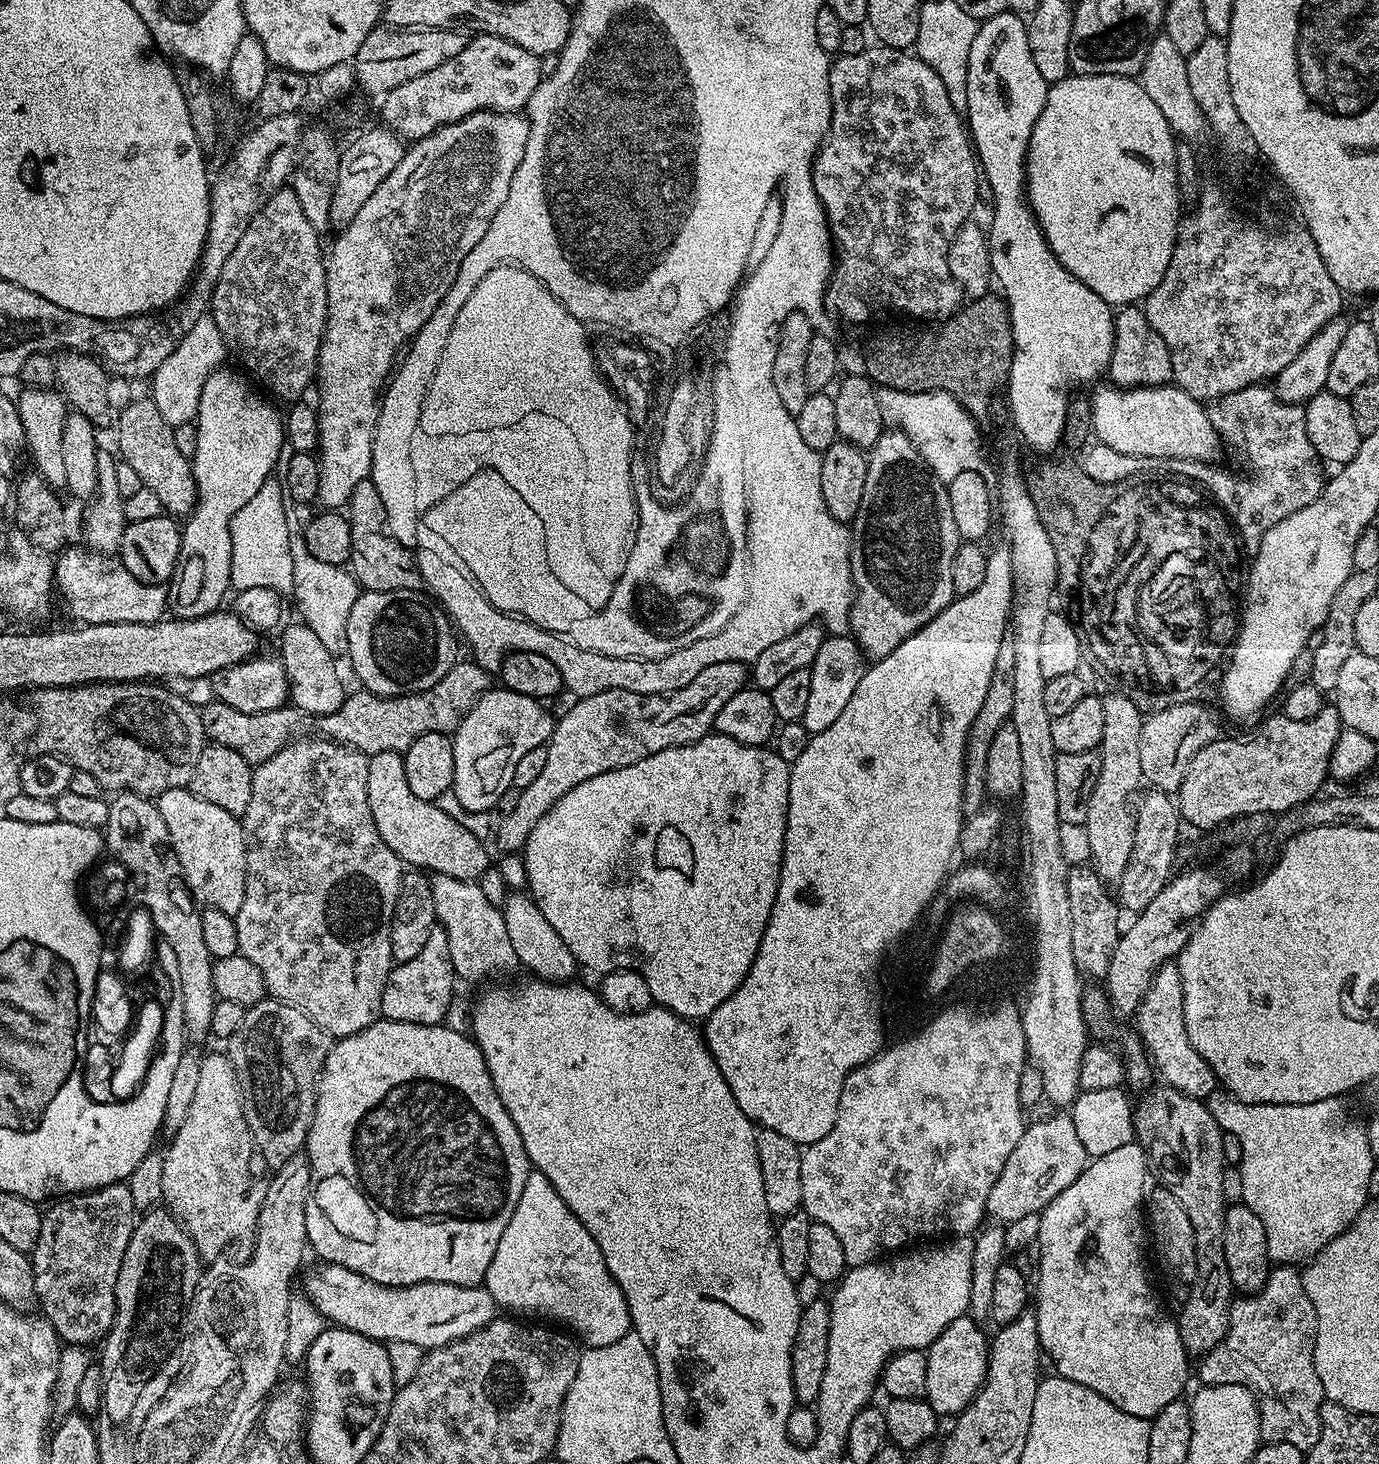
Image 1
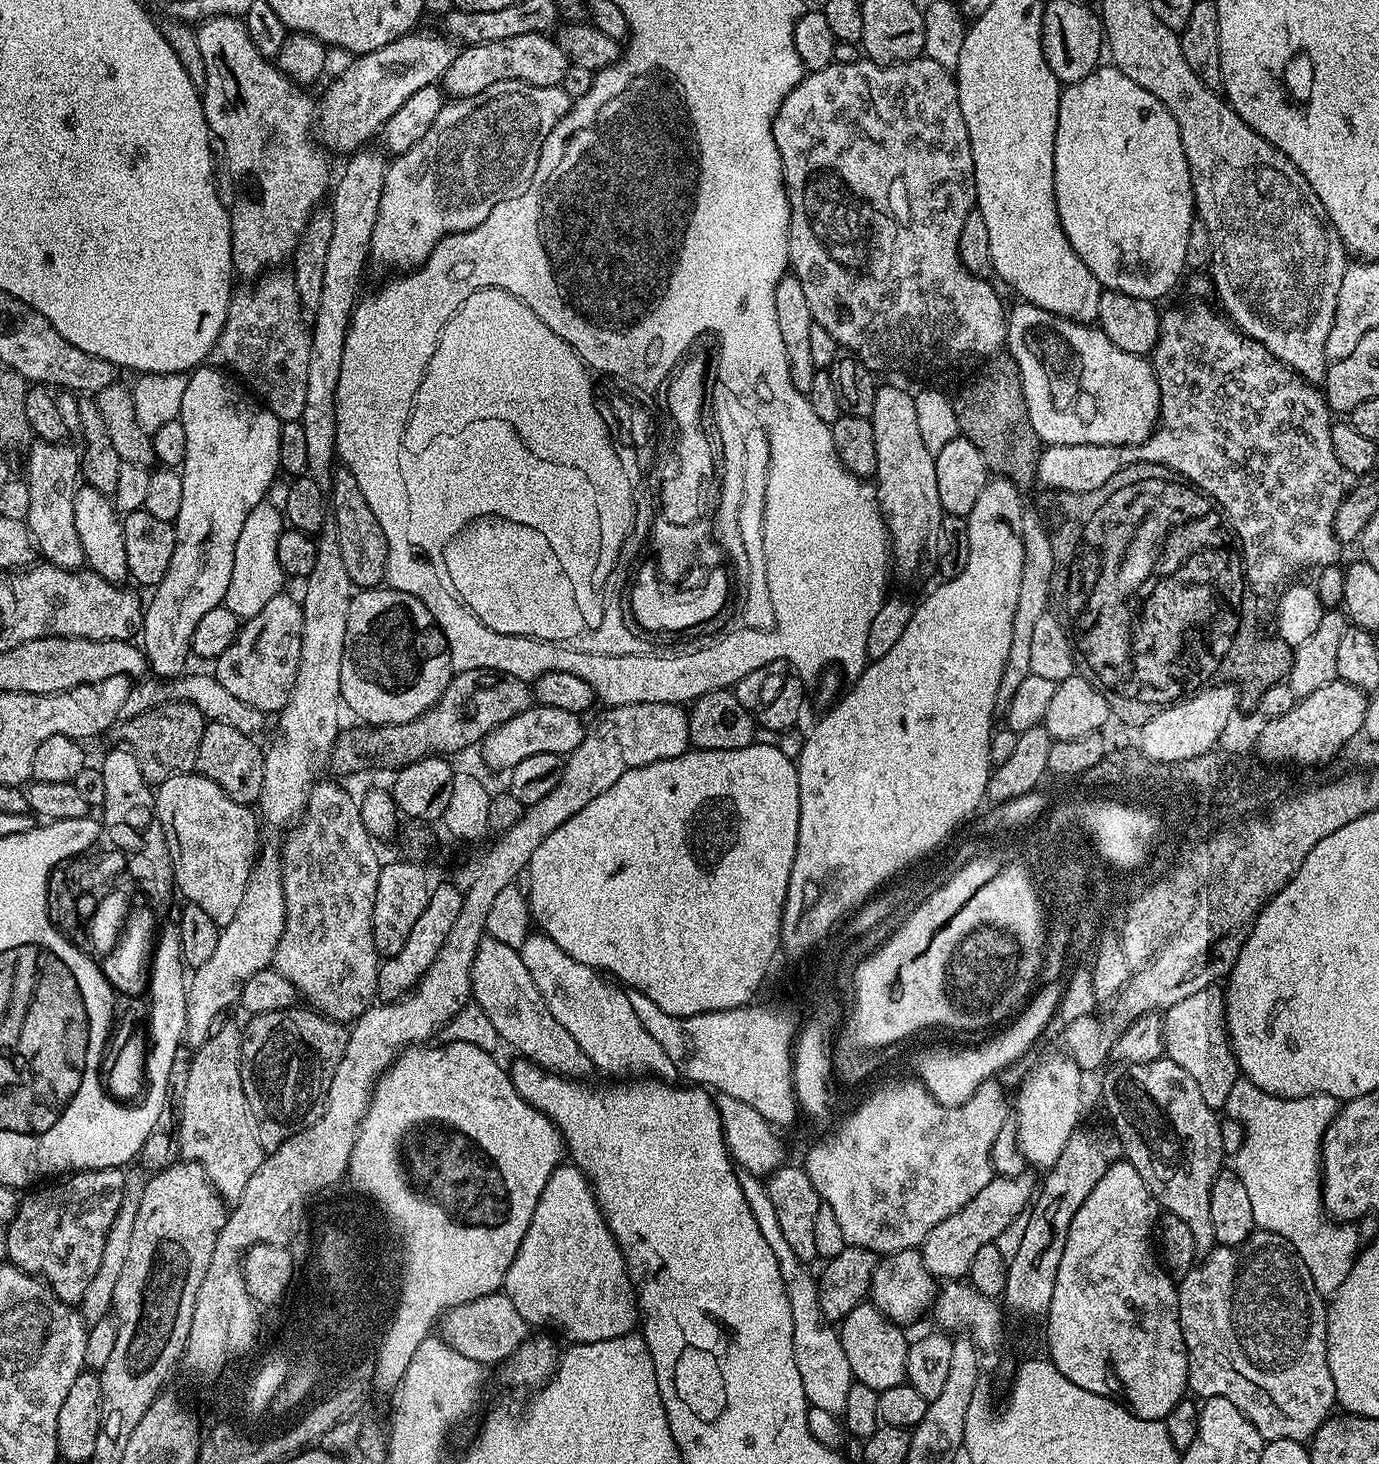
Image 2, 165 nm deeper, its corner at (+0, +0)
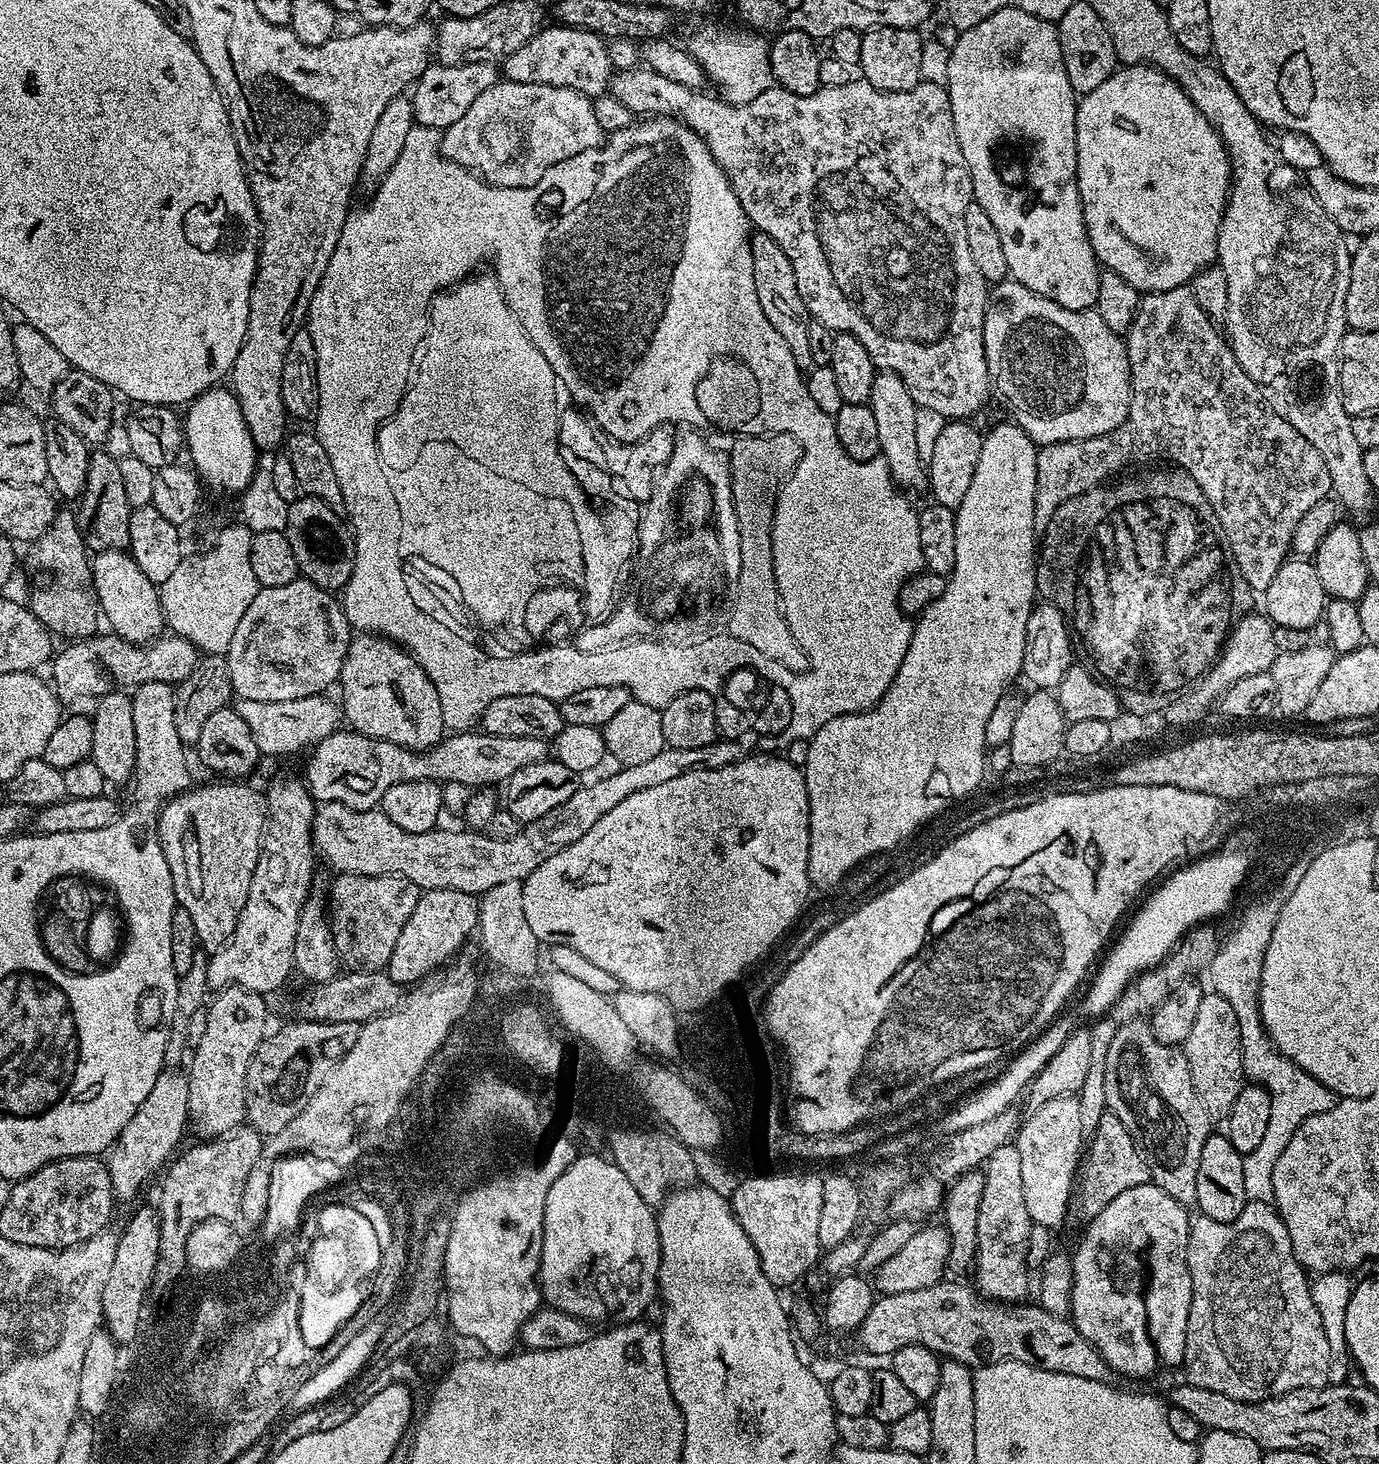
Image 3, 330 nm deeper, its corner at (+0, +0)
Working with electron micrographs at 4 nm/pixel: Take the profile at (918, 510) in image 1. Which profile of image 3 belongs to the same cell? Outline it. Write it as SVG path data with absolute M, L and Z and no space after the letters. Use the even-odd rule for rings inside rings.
M877 371L867 405L874 410L880 455L888 464L893 484L909 493L918 491L920 487L923 489L928 482L928 473L926 461L918 458L917 406L914 398L910 398L910 390L906 390L906 382L893 372Z

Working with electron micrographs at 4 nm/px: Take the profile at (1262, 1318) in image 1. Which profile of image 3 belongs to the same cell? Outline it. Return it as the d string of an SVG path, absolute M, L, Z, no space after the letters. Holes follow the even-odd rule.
M1249 1200L1248 1205L1234 1218L1234 1222L1214 1222L1214 1218L1206 1218L1199 1214L1191 1217L1188 1225L1188 1249L1186 1262L1190 1270L1190 1318L1186 1318L1186 1350L1182 1371L1185 1372L1187 1383L1202 1386L1206 1390L1218 1390L1218 1394L1227 1394L1228 1397L1242 1402L1258 1402L1268 1400L1272 1396L1281 1396L1290 1390L1299 1388L1322 1388L1327 1384L1326 1369L1329 1368L1329 1343L1322 1330L1322 1320L1318 1316L1318 1309L1311 1297L1309 1281L1304 1281L1306 1270L1296 1261L1296 1255L1290 1242L1290 1234L1282 1222L1280 1213L1271 1203Z

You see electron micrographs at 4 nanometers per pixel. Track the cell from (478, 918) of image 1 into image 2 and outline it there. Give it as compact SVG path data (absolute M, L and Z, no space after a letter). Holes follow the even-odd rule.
M485 935L474 954L471 999L485 1011L499 1039L509 1044L523 1059L565 1078L588 1078L594 1072L592 1059L570 1038L570 1033L550 1014L550 1006L538 994L530 970L526 970L517 949Z

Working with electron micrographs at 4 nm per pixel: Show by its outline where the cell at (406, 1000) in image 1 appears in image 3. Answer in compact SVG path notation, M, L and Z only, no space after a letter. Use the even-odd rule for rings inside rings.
M462 890L425 891L418 906L414 906L414 914L410 914L406 926L402 926L394 954L390 954L386 969L389 978L401 986L419 985L453 959L451 956L467 942L468 935L477 931L479 922L480 902L473 893Z

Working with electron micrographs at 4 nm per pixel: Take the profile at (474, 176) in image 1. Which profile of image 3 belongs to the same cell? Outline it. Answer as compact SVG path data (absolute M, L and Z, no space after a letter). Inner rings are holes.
M501 79L490 86L490 90L482 90L478 98L474 98L470 110L466 110L454 126L443 129L438 145L440 154L458 166L475 172L480 179L496 188L529 188L538 182L538 178L542 178L550 166L588 148L601 147L602 131L594 116L592 103L578 90Z

